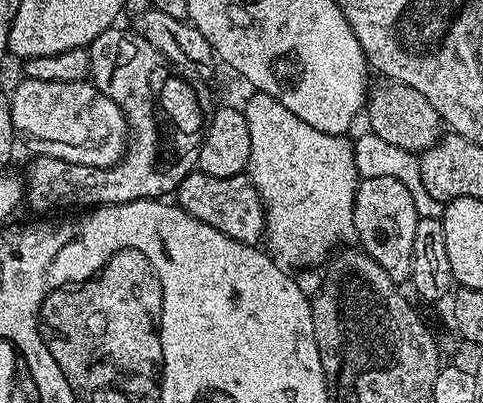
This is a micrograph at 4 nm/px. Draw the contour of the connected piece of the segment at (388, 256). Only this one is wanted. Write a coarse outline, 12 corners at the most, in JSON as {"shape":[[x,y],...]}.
{"shape":[[390,177],[356,188],[359,247],[390,278],[412,279],[420,216]]}

